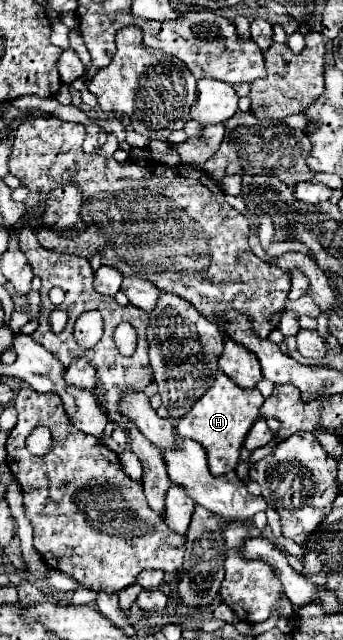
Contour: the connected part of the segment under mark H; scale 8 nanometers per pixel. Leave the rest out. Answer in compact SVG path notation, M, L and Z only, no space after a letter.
M218 374L212 388L202 396L192 410L178 422L176 432L184 438L196 440L208 456L208 468L214 476L228 474L236 470L240 462L240 450L244 446L246 434L250 432L252 424L260 418L260 406L264 404L262 394L254 390L242 390L238 388L226 374Z

